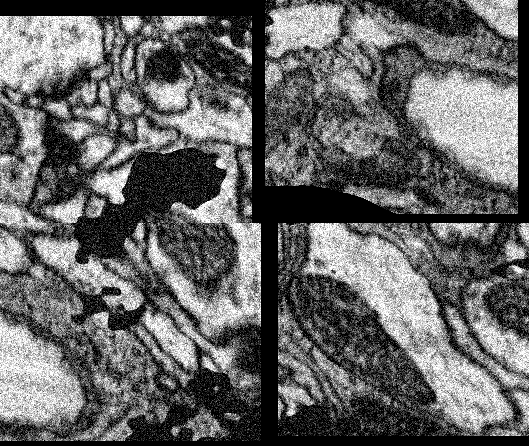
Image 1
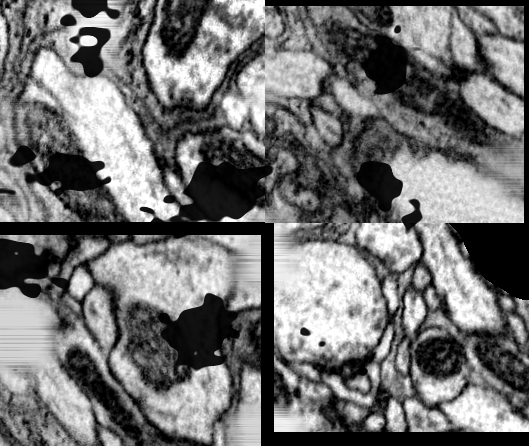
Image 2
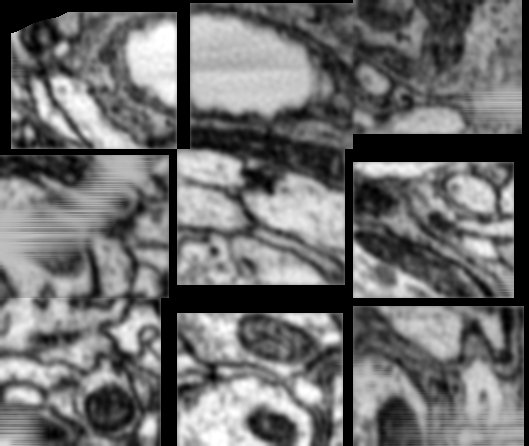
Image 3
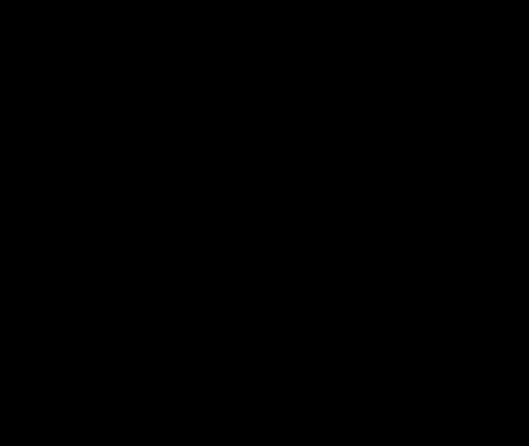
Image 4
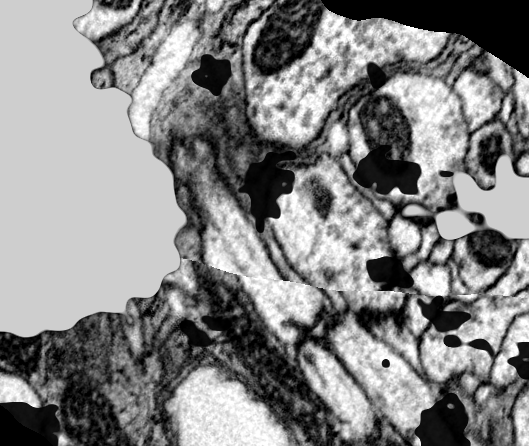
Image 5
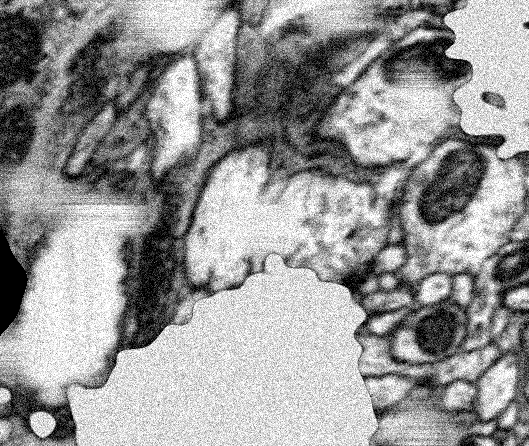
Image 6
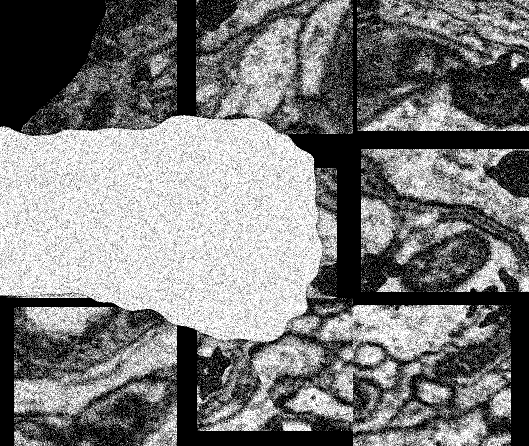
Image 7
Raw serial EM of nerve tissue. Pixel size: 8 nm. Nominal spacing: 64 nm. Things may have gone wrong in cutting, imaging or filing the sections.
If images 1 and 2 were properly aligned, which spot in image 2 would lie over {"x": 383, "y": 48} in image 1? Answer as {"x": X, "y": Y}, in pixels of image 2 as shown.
{"x": 346, "y": 109}

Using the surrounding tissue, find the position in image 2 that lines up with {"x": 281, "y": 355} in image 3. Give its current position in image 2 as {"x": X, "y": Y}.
{"x": 250, "y": 155}

